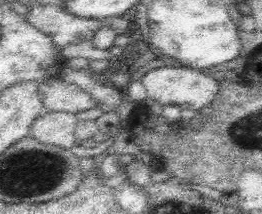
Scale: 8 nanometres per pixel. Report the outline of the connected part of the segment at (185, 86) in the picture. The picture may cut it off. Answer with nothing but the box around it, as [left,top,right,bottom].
[139,66,219,112]

